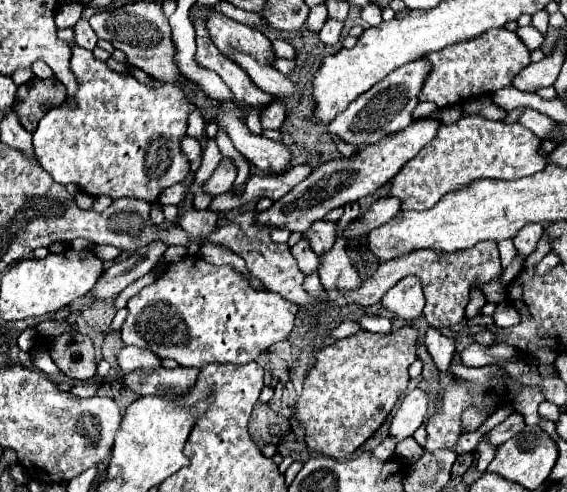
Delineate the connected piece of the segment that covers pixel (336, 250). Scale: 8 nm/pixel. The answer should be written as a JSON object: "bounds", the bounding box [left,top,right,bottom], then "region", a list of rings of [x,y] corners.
{"bounds":[318,202,361,291],"region":[[[352,202],[345,206],[345,213],[337,222],[336,229],[336,241],[332,249],[327,253],[325,258],[319,262],[318,266],[318,274],[320,278],[320,282],[326,291],[334,290],[339,288],[339,290],[355,290],[359,284],[361,284],[361,278],[357,276],[357,272],[353,270],[353,266],[351,266],[351,261],[349,255],[346,251],[346,243],[347,238],[344,234],[344,230],[346,226],[350,222],[353,222],[355,218],[359,215],[359,203]]]}

